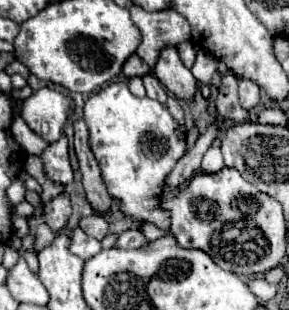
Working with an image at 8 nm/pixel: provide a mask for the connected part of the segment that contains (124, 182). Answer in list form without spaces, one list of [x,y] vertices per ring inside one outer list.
[[[114,82],[88,98],[84,122],[106,188],[110,196],[120,198],[120,210],[132,220],[152,222],[158,228],[168,230],[170,218],[168,212],[160,208],[158,194],[162,194],[166,176],[186,152],[186,138],[178,130],[168,108],[148,96],[134,96],[126,82]]]

